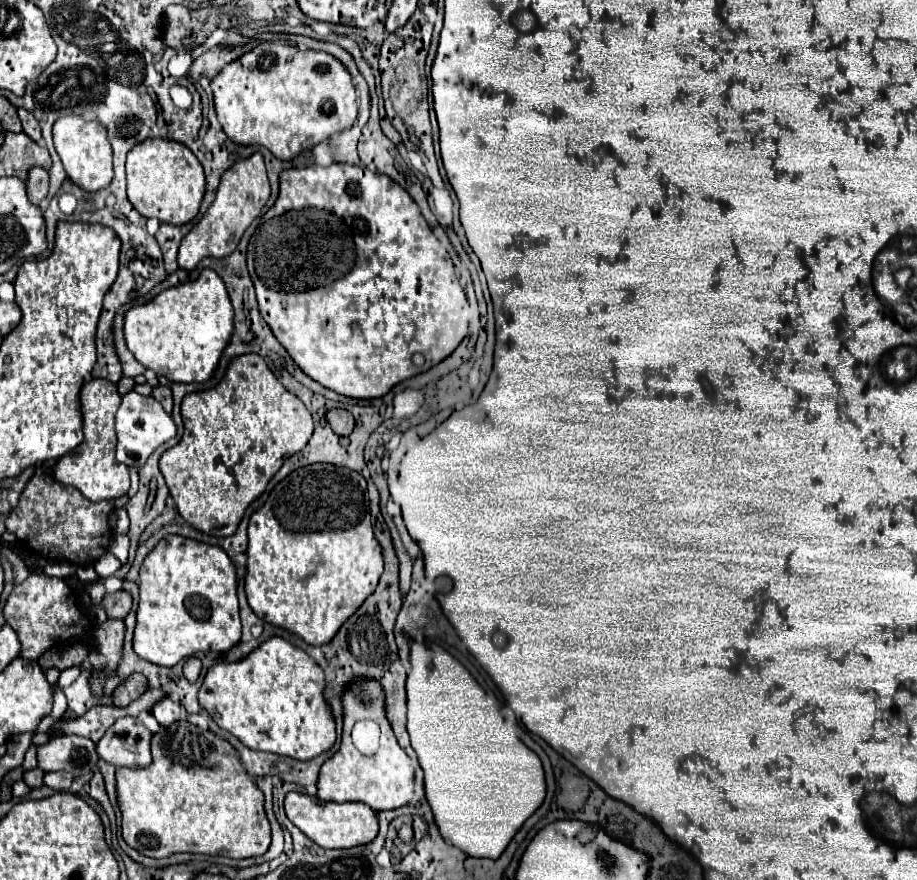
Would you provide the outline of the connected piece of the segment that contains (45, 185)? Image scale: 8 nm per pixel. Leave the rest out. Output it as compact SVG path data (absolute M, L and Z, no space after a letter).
M31 168L31 174L27 178L27 194L33 204L41 204L41 200L49 192L49 172L45 168Z

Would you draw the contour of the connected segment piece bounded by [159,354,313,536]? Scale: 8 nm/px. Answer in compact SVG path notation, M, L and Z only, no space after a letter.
M255 354L235 358L229 364L225 380L217 388L187 394L181 404L181 416L185 422L183 438L161 456L159 468L175 500L177 512L189 526L209 536L235 534L247 506L265 492L269 480L277 474L283 462L301 452L313 434L311 412L273 376L265 360Z

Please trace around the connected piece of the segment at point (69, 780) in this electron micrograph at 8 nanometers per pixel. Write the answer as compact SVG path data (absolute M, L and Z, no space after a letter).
M47 772L45 774L45 786L59 790L59 792L67 792L73 784L73 774L69 772Z

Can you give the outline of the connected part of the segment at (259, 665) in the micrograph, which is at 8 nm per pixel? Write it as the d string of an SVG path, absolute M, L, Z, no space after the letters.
M269 638L247 658L235 664L215 664L199 690L199 704L215 720L215 724L237 736L247 748L263 750L295 760L311 760L327 752L335 744L335 720L325 696L325 674L309 654L283 638Z

